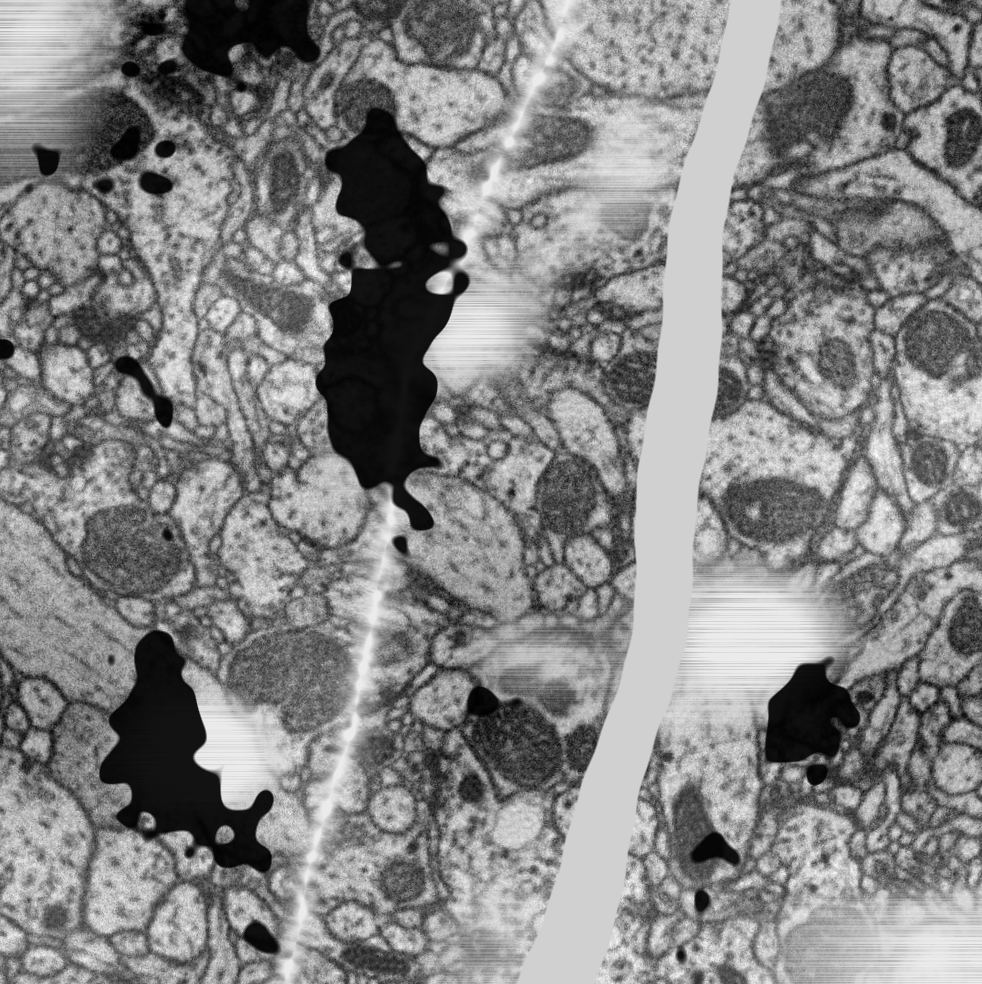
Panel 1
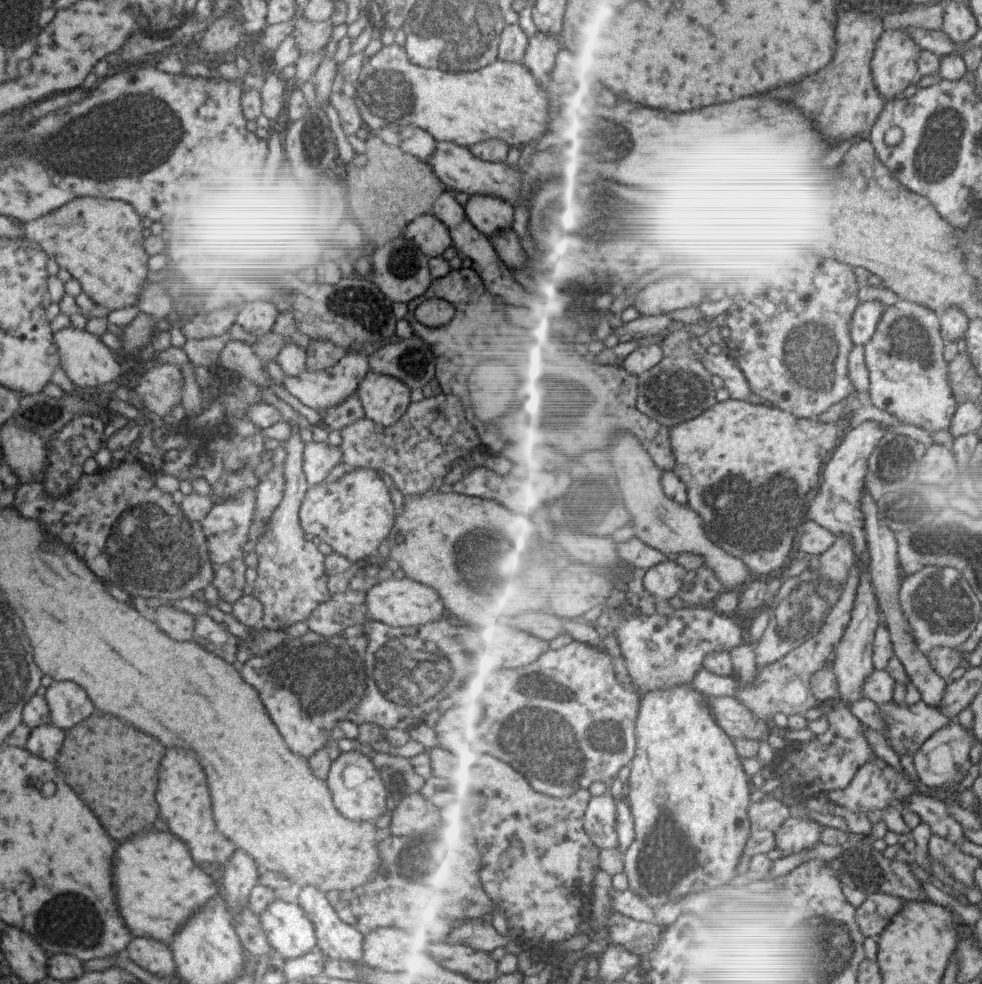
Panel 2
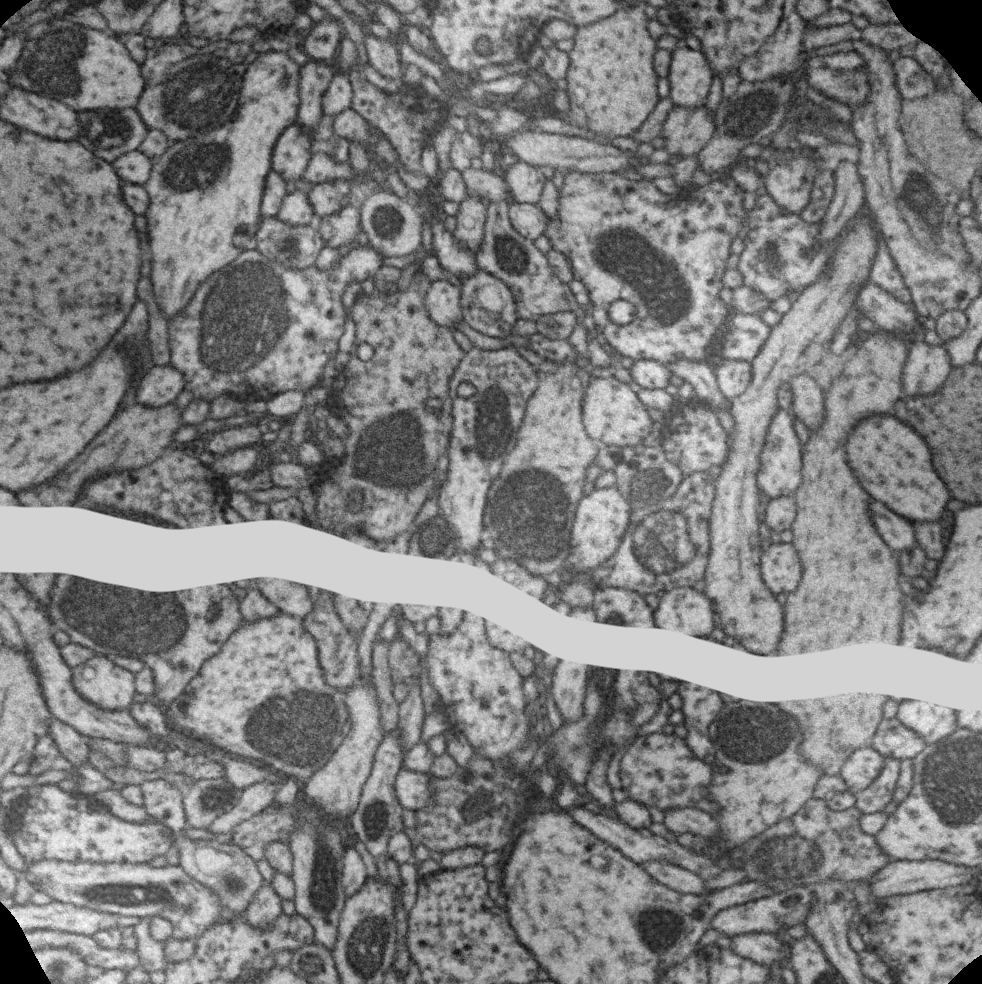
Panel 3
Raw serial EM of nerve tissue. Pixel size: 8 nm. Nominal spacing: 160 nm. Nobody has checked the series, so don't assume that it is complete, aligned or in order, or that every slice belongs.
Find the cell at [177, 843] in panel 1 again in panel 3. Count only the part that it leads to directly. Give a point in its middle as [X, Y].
[891, 463]

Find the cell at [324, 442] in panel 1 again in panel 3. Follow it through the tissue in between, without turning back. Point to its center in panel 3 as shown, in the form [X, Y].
[486, 427]

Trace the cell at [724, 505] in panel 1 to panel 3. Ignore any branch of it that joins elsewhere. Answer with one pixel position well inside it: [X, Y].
[261, 697]

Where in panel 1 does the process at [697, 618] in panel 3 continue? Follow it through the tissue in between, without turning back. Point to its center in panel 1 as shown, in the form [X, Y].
[444, 703]

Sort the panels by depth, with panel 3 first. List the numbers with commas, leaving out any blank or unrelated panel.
3, 2, 1

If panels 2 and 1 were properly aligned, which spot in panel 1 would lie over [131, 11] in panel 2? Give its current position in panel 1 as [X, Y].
[97, 8]

